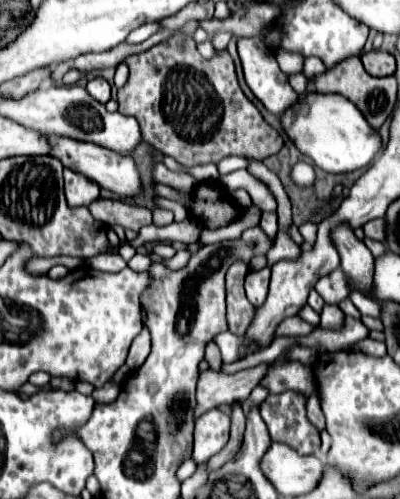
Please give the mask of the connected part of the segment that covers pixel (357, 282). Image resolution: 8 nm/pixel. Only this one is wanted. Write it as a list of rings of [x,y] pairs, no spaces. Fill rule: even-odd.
[[[343,225],[341,229],[337,229],[337,233],[333,235],[333,241],[341,255],[341,269],[345,271],[349,285],[353,285],[353,289],[371,291],[373,263],[375,263],[371,251],[363,245],[363,241],[359,241],[353,235],[349,225]]]

